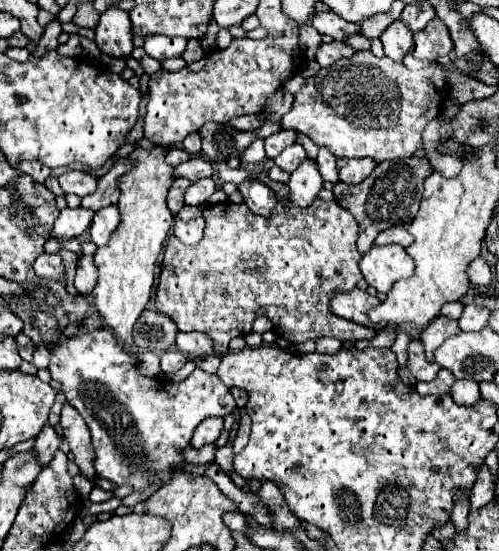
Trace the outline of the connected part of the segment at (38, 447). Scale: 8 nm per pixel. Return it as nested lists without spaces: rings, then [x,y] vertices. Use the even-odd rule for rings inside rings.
[[[45,426],[45,430],[41,430],[41,434],[35,438],[35,446],[33,446],[35,458],[41,466],[45,466],[53,458],[55,450],[59,448],[59,442],[61,442],[61,438],[55,434],[55,430],[51,426]]]

